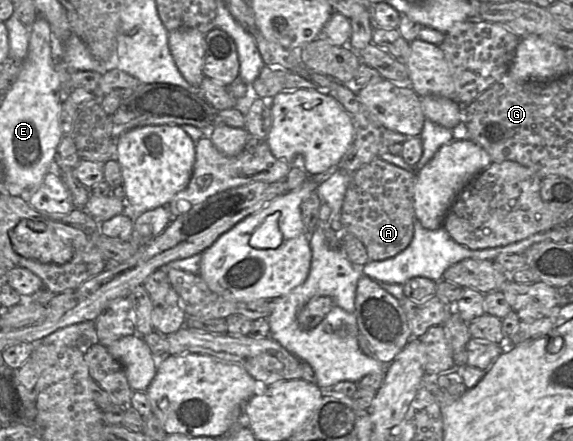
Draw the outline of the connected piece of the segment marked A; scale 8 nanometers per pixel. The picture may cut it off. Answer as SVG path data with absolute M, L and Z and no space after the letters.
M379 157L352 175L341 211L345 232L354 234L365 246L370 261L392 258L405 250L413 238L415 173Z

